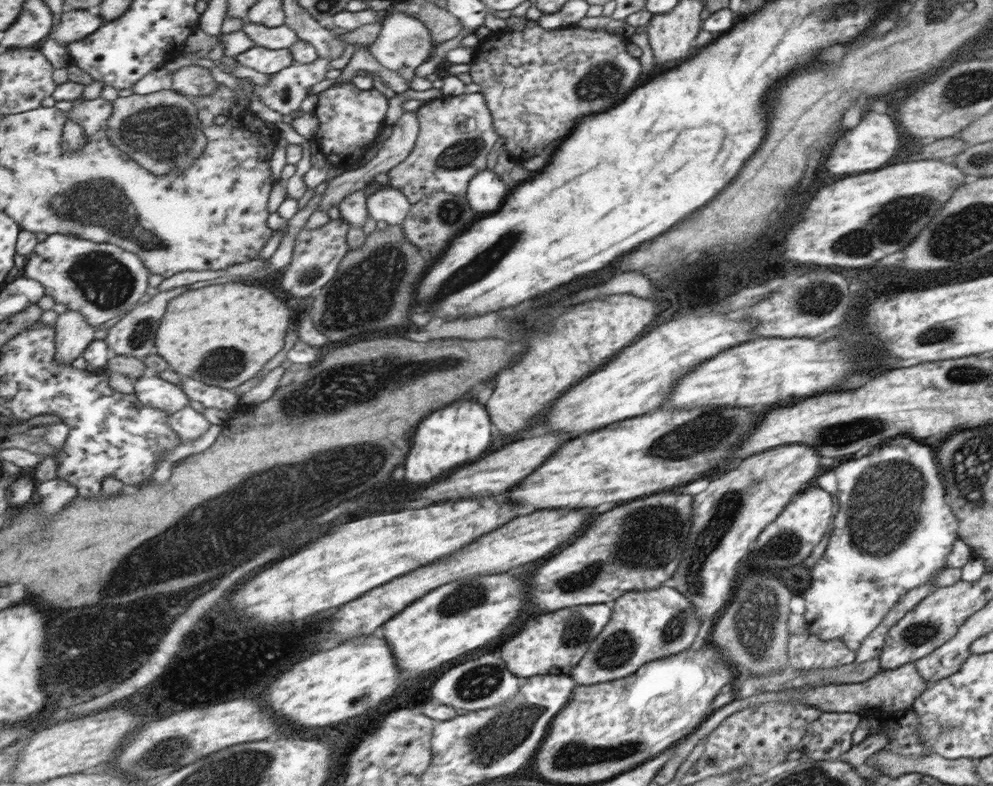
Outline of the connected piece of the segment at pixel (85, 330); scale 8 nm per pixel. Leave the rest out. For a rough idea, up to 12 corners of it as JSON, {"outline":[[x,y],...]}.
{"outline":[[81,312],[57,315],[58,362],[72,365],[95,340]]}

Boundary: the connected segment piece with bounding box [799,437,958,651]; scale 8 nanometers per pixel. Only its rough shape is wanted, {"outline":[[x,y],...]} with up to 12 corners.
{"outline":[[907,437],[833,470],[839,508],[799,595],[861,641],[946,567],[957,519]]}

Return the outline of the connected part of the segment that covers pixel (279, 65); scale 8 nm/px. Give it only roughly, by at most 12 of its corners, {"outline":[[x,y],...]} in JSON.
{"outline":[[261,46],[236,59],[241,65],[267,75],[296,62],[289,49]]}

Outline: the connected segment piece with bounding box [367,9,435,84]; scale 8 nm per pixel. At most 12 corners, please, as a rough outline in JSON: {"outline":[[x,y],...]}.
{"outline":[[389,9],[367,50],[408,84],[434,50],[429,30]]}

